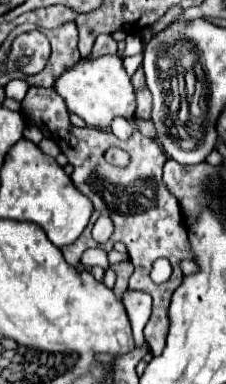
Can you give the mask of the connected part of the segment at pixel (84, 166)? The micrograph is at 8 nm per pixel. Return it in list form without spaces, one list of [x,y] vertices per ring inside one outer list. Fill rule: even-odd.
[[[29,87],[25,99],[21,101],[21,113],[25,119],[31,119],[41,129],[45,139],[53,139],[59,145],[61,153],[73,165],[73,175],[71,175],[73,183],[95,205],[91,223],[87,225],[83,235],[75,243],[61,247],[65,261],[69,265],[80,263],[81,253],[89,247],[95,247],[95,241],[91,239],[93,223],[97,221],[99,215],[109,215],[115,223],[113,239],[123,241],[127,245],[131,263],[135,267],[135,271],[129,279],[129,289],[139,289],[139,291],[145,291],[153,297],[153,313],[151,313],[149,323],[145,325],[145,341],[149,343],[151,353],[159,355],[165,347],[165,337],[167,337],[167,327],[169,327],[167,307],[169,307],[173,291],[181,285],[181,279],[183,279],[183,273],[179,269],[179,261],[191,259],[191,251],[189,251],[189,243],[187,243],[187,229],[183,225],[179,201],[175,199],[175,195],[167,189],[167,185],[161,179],[163,165],[167,161],[165,151],[161,149],[161,145],[155,139],[145,137],[139,131],[135,119],[129,119],[129,123],[133,125],[135,131],[127,141],[117,139],[109,129],[97,129],[97,127],[79,129],[79,127],[75,127],[69,121],[67,107],[63,107],[63,99],[59,99],[59,95],[55,95],[53,89]],[[109,147],[119,147],[119,149],[127,151],[129,153],[129,165],[127,167],[111,165],[105,159],[105,151]],[[157,257],[167,257],[171,261],[171,267],[173,267],[171,279],[161,283],[161,285],[155,285],[149,279],[151,265]]]

